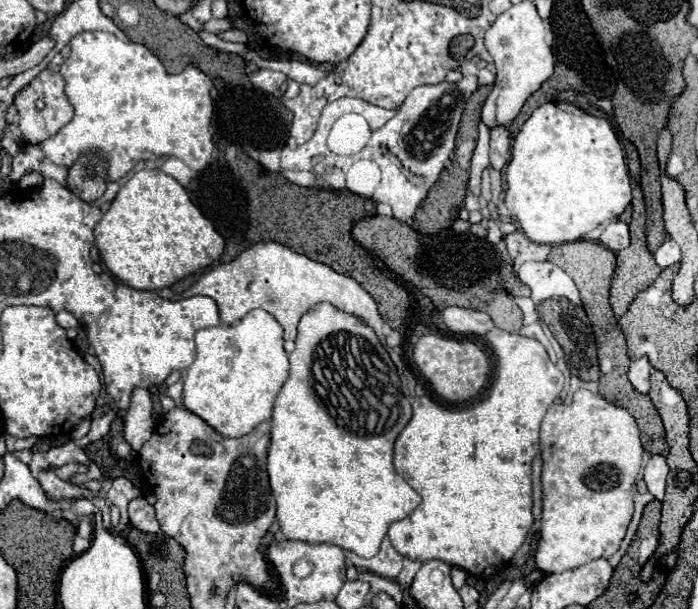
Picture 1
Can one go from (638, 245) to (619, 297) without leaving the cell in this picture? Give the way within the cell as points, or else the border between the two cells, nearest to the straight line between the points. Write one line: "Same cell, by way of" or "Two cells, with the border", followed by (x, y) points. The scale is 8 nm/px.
Same cell, by way of (624, 271)

